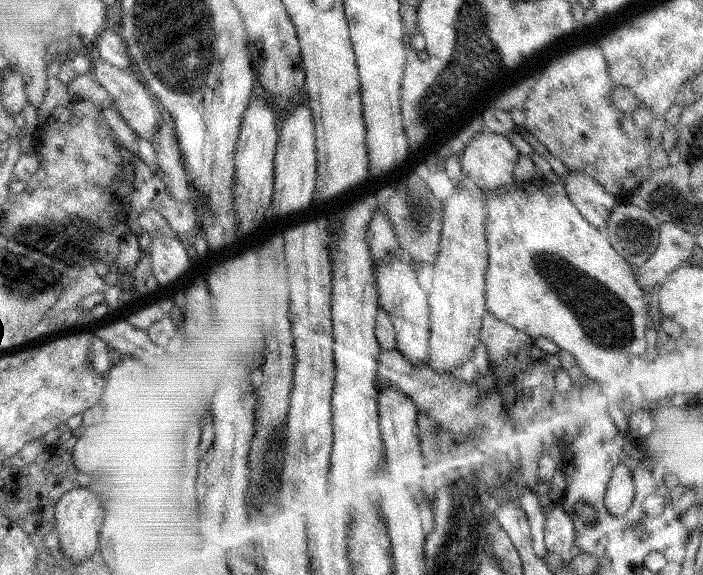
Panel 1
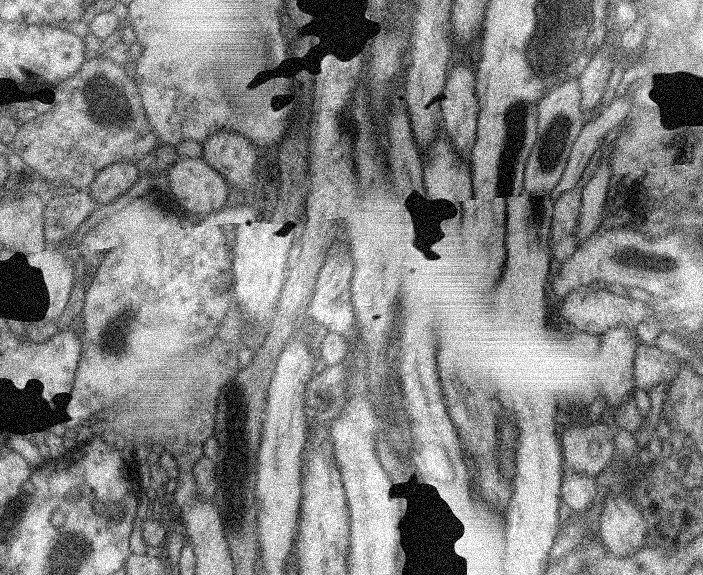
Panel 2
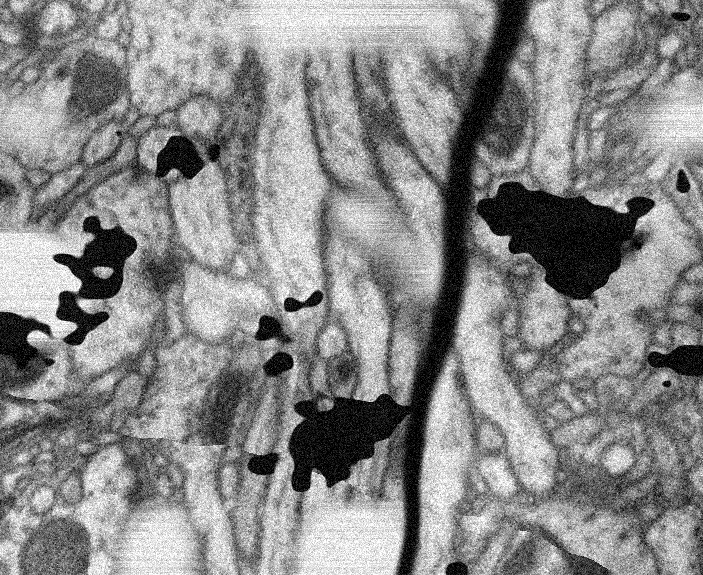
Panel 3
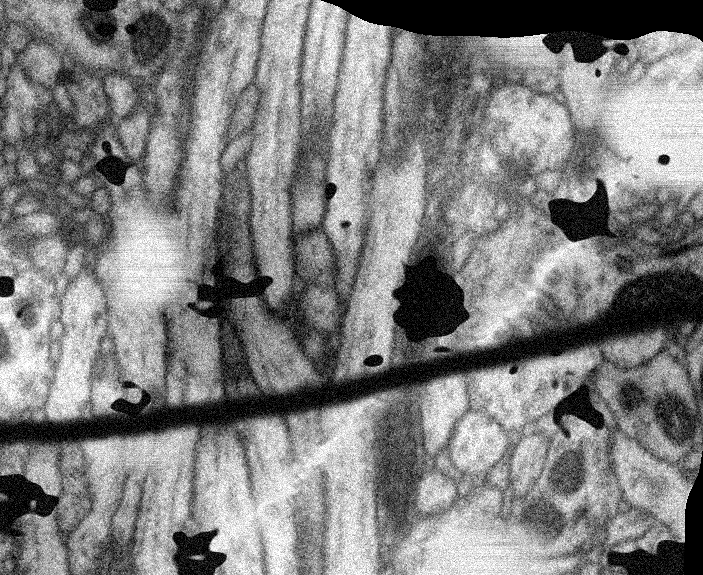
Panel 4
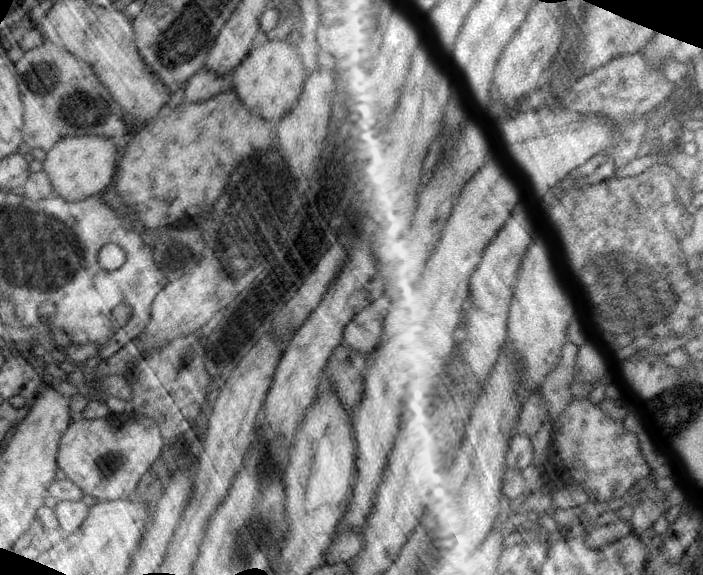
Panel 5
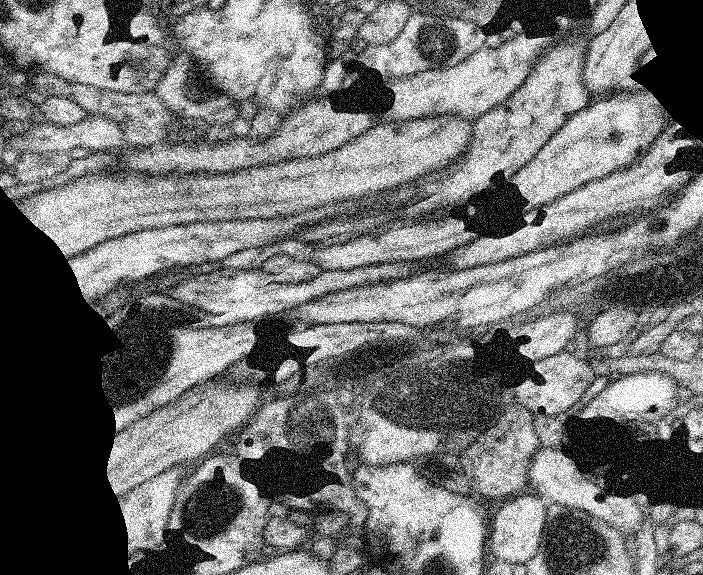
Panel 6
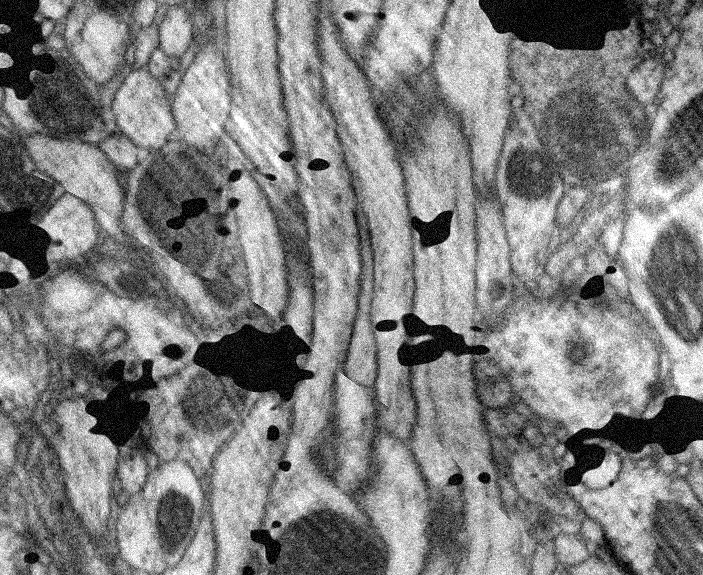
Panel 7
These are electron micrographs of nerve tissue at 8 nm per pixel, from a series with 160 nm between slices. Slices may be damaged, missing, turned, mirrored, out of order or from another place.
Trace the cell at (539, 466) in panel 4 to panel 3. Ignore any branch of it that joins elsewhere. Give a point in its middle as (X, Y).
(103, 143)

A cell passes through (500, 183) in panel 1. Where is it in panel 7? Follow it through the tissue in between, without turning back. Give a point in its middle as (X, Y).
(141, 110)

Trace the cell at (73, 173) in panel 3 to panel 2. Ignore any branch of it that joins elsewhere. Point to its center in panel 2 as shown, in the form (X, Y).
(64, 215)

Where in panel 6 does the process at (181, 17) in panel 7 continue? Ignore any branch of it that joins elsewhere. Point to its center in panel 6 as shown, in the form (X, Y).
(609, 327)

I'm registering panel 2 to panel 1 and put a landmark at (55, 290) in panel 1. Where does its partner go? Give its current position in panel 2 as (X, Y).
(697, 270)

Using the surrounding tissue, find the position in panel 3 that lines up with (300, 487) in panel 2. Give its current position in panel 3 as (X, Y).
(307, 502)

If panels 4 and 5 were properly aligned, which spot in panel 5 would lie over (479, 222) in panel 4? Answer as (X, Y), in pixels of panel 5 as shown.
(162, 386)

